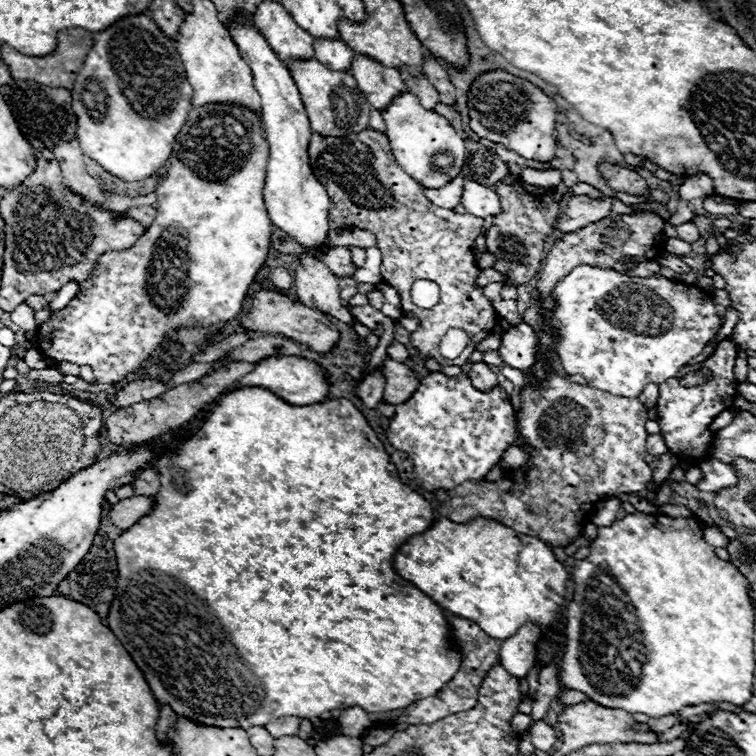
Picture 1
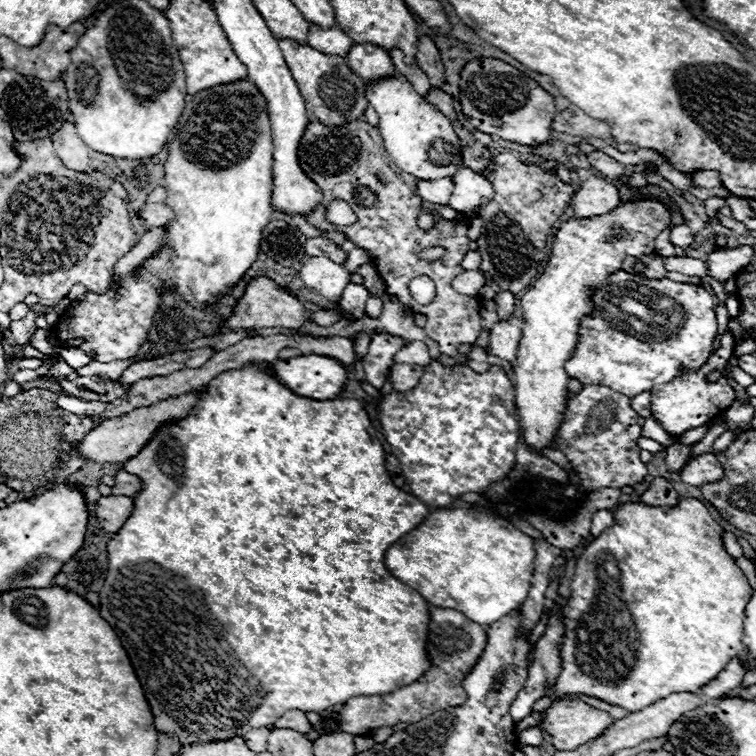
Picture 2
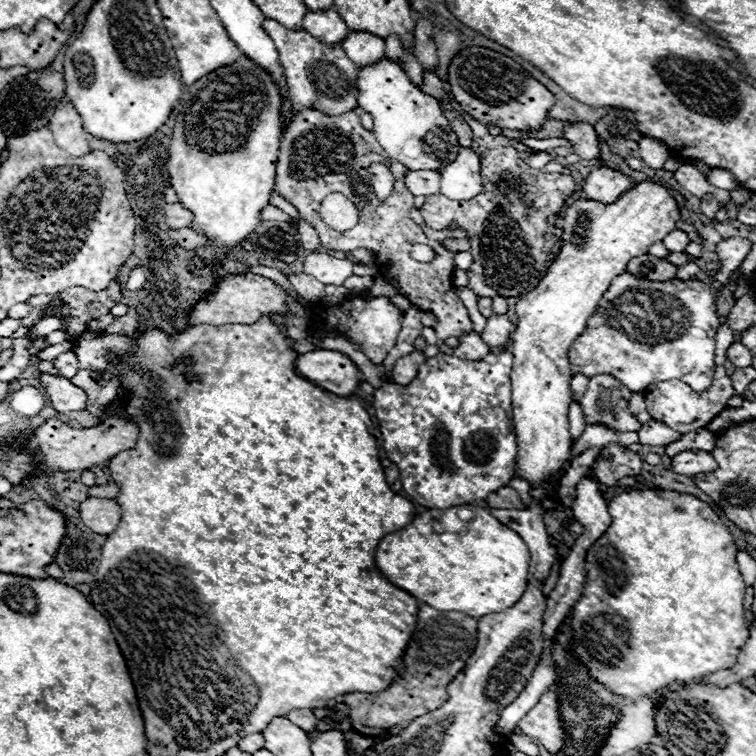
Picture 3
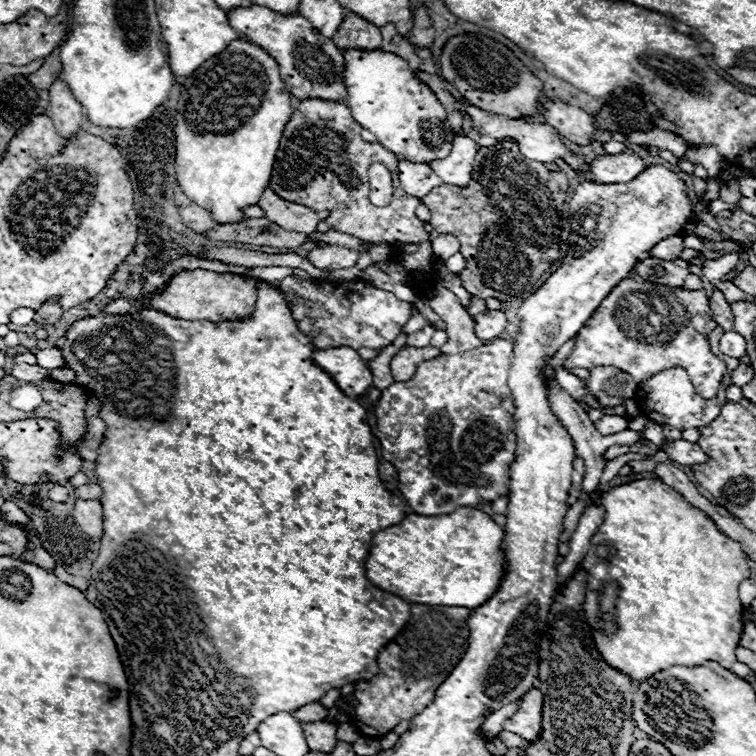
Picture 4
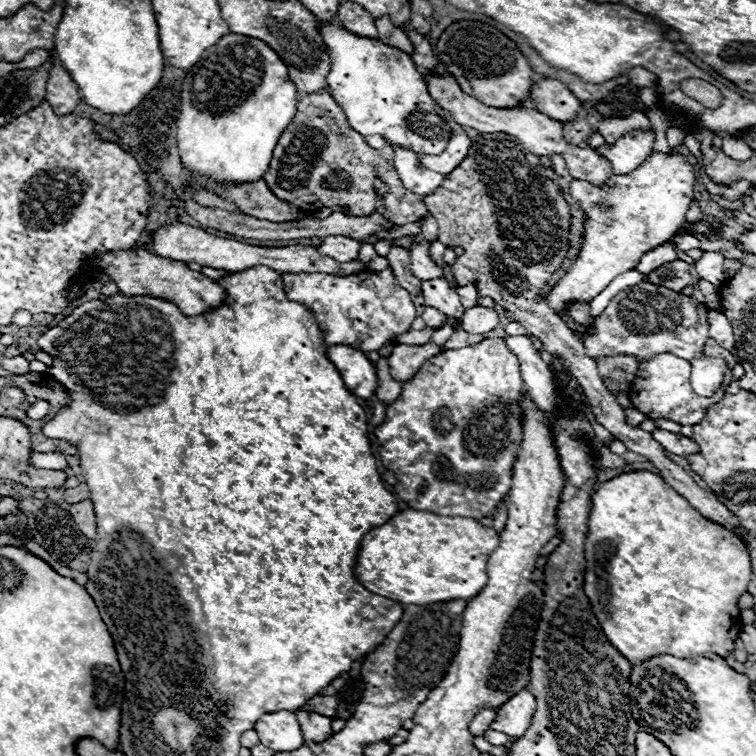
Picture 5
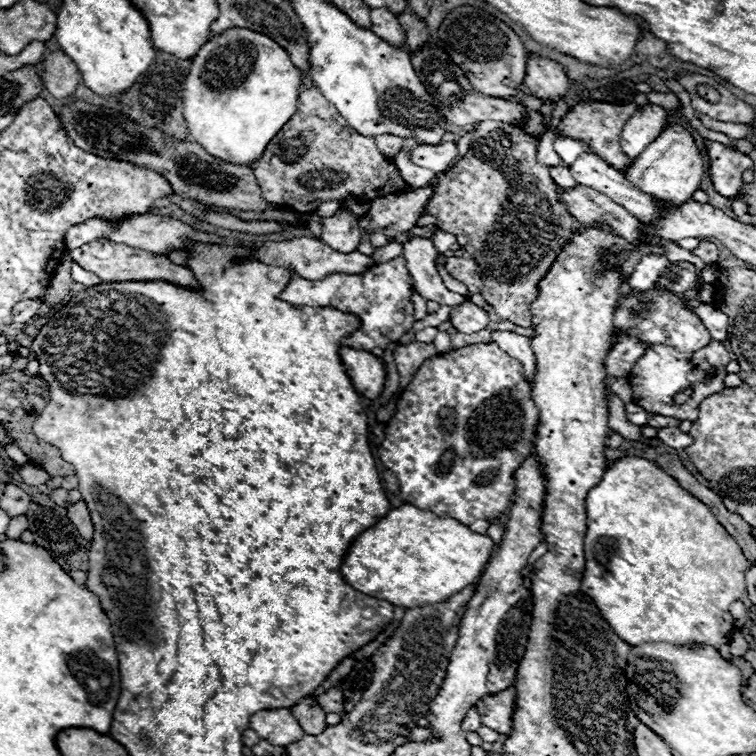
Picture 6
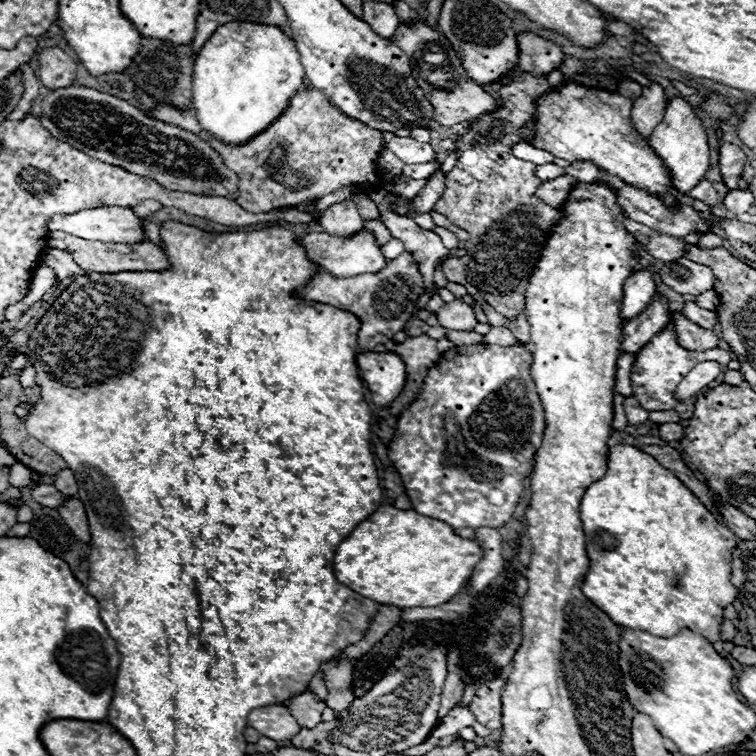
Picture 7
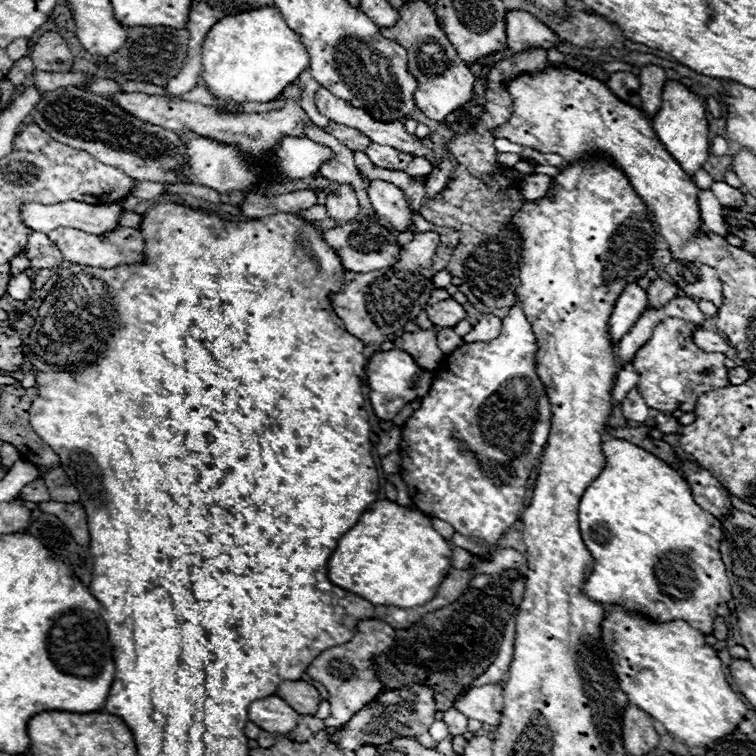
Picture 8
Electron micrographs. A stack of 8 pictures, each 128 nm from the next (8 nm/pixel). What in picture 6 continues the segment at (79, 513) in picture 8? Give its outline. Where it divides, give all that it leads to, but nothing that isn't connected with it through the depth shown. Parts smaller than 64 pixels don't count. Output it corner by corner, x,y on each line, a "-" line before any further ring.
82,500
76,502
76,504
72,504
72,506
68,506
68,518
76,526
76,530
82,534
82,538
92,540
94,526
92,526
92,520
90,520
88,506

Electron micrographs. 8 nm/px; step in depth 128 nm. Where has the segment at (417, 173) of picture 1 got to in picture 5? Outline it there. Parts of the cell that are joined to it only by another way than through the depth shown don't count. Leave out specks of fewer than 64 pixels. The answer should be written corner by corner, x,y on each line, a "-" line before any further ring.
338,22
318,24
318,32
320,32
322,40
326,42
326,50
330,54
330,64
332,64
330,72
326,76
326,84
328,84
326,92
338,102
338,106
342,106
346,120
354,130
358,130
362,136
380,134
392,146
410,148
416,154
440,154
446,148
446,144
452,136
448,120
446,120
448,114
428,94
426,82
424,82
422,74
418,72
416,64
412,62
410,54
384,46
376,38
358,38
356,34
350,34

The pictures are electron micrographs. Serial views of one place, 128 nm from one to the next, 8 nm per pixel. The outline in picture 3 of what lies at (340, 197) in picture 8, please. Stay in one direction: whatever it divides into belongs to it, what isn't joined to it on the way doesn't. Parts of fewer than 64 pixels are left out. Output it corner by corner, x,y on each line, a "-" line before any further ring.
310,252
304,260
304,272
318,278
322,284
342,284
352,276
352,262
348,258
338,260
324,252

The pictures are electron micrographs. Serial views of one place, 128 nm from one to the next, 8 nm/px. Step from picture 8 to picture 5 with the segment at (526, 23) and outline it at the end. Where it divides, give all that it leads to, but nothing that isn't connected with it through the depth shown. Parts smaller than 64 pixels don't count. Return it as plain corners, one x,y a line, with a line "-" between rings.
540,78
530,88
530,98
536,108
554,120
570,120
580,110
580,100
574,98
570,88
556,78

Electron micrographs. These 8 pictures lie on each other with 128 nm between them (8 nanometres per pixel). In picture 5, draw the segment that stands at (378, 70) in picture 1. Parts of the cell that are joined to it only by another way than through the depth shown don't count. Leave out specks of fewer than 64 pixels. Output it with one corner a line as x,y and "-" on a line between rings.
342,2
338,6
338,22
358,34
358,36
366,36
366,38
378,38
376,26
374,26
374,18
370,18
370,14
356,2

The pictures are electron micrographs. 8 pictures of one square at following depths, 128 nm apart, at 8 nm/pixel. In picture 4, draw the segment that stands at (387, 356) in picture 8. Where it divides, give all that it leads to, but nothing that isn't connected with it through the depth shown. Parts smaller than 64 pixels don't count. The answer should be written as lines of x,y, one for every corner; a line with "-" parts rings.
346,346
334,350
316,350
314,360
322,366
348,396
360,396
372,388
372,376
368,364
358,356
356,350

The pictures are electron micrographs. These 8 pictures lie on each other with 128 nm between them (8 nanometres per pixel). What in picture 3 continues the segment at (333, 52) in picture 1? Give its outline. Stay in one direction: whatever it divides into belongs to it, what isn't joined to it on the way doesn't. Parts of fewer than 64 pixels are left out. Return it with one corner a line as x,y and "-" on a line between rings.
334,8
306,10
302,28
306,32
310,32
312,36
316,36
318,40
328,42
328,44
338,44
348,34
346,22
342,22
342,16
338,12
334,12

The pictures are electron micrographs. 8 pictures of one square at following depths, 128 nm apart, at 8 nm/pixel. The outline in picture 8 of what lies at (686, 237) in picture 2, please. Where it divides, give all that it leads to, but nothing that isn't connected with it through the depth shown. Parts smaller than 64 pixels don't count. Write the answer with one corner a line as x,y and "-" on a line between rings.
638,284
626,286
626,290
618,296
618,302
608,320
608,336
614,344
622,340
624,334
634,326
634,322
642,316
648,306
648,294

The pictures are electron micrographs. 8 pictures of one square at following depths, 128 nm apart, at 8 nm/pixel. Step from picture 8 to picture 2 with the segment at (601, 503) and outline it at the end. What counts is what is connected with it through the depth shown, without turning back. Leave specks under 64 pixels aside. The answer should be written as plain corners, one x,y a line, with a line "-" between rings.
682,498
674,506
622,504
614,512
614,526
604,530
576,562
572,598
566,608
562,674
554,694
586,694
630,712
642,710
668,694
694,692
716,678
736,654
744,654
742,620
752,588
726,552
722,534
724,528
696,498

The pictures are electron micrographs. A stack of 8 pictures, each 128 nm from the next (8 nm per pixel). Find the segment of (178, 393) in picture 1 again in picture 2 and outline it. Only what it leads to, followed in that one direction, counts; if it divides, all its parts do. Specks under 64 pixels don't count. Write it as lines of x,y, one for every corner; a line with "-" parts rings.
194,390
194,394
182,394
178,398
168,398
168,400
162,400
154,406
148,406
148,408
138,408
138,410
132,410
124,416
118,416
118,418
108,418
104,420
100,426
96,426
94,430
90,430
86,434
86,438
78,444
76,452
80,456
84,456
88,462
124,462
132,456
136,456
142,446
150,440
150,436
168,420
174,420
174,418
186,418
188,412
192,410
194,402
198,398
198,390

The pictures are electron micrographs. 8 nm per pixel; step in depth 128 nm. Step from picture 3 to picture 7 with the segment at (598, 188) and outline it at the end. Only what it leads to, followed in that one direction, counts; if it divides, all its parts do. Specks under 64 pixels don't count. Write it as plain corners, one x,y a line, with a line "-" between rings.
650,82
648,86
644,86
642,94
634,100
634,108
632,108
632,122
636,126
636,130
642,136
650,136
654,126
662,120
664,110
666,110
666,94
664,88
656,82

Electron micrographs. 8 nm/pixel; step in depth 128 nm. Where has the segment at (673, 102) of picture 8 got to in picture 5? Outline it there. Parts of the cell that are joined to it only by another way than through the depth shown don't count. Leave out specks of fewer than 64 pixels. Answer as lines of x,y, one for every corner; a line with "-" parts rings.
674,150
668,154
652,152
630,174
614,176
604,190
582,180
572,180
570,194
580,202
588,222
578,260
548,294
548,304
556,314
564,316
564,302
568,300
590,302
618,274
636,268
642,254
672,240
686,220
684,216
694,198
694,184
696,170
688,164
686,156

